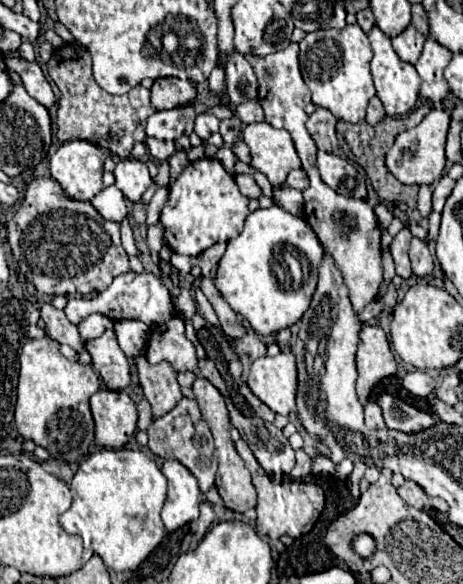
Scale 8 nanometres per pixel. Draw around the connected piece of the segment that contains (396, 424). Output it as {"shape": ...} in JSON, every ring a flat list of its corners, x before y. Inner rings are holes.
{"shape":[[383,395,383,397,379,397,377,403,383,409,387,429,415,433,415,431,425,431,427,427,433,427,435,423,439,423,439,419,435,415,419,411,399,397]]}

